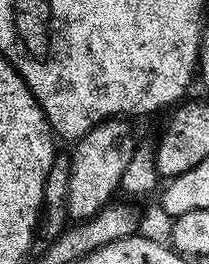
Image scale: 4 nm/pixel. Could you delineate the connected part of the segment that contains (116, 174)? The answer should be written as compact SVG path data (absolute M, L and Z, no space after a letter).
M122 117L111 118L93 127L84 138L74 143L75 151L70 151L71 171L69 172L67 212L72 219L82 220L93 215L116 197L125 168L133 156L137 139L131 135L130 121Z

